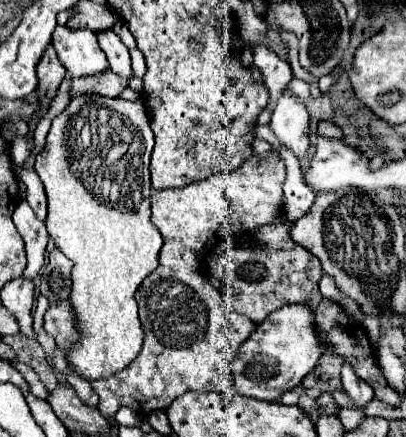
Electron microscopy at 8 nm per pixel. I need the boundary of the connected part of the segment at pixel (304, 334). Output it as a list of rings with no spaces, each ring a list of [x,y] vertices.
[[[286,305],[256,325],[254,333],[242,343],[230,363],[234,389],[246,397],[278,401],[282,393],[298,387],[302,379],[318,365],[318,359],[324,353],[312,325],[312,317],[314,313],[304,305]]]

